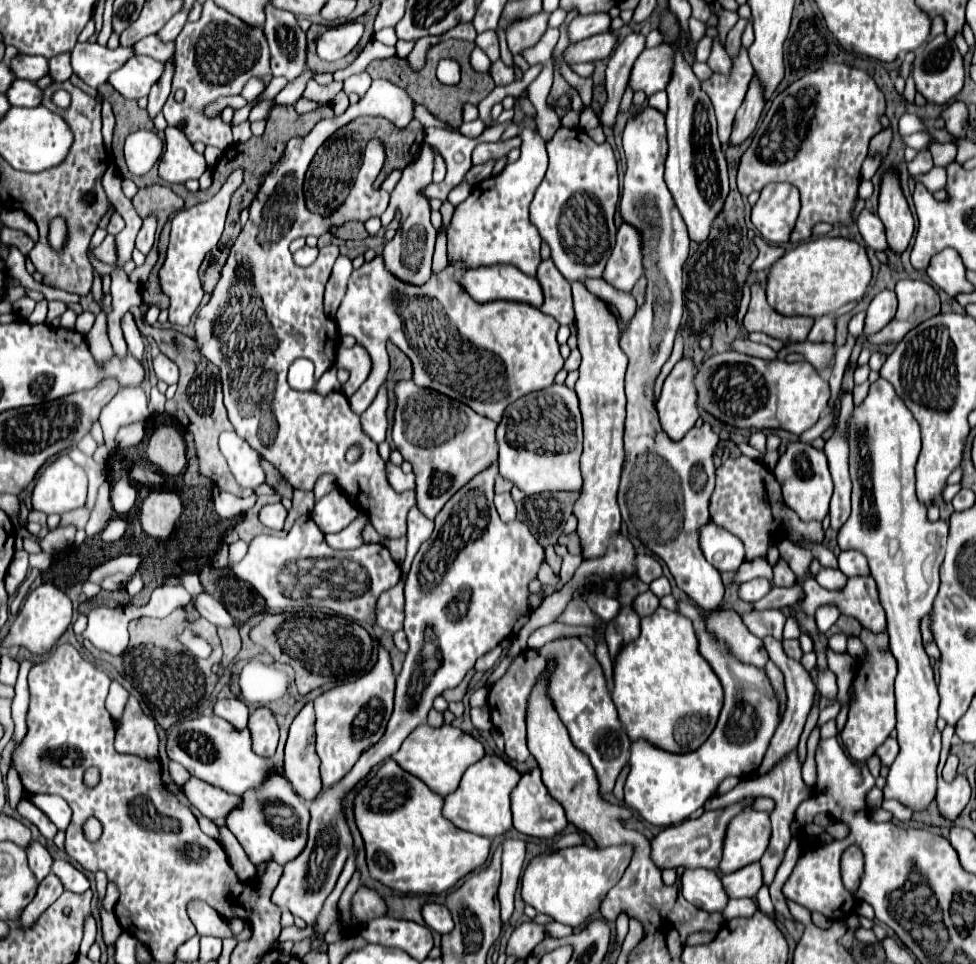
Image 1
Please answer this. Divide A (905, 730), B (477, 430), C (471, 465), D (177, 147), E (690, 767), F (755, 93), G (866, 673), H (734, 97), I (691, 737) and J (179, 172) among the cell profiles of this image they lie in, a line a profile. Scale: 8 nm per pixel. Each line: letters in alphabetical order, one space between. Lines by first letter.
A
B C
D J
E
F
G
H
I

